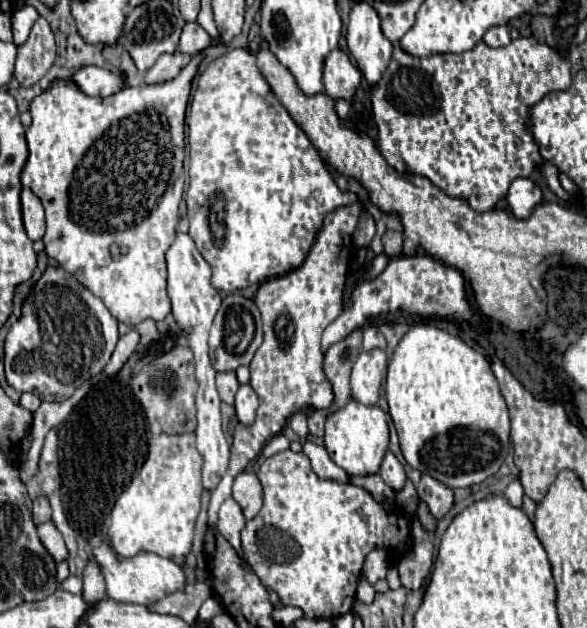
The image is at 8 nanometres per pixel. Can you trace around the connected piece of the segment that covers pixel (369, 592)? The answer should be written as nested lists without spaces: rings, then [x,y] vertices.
[[[361,577],[361,581],[359,581],[359,587],[357,587],[357,599],[361,601],[361,603],[373,603],[373,599],[375,599],[375,589]]]

